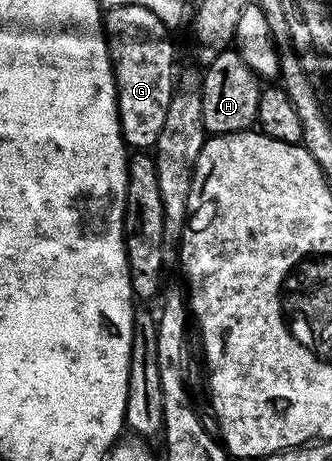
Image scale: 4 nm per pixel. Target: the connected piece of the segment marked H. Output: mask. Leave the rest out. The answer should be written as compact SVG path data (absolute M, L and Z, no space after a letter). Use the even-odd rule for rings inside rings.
M230 49L219 54L204 68L199 79L202 99L202 119L209 135L226 135L250 130L256 124L262 80L243 61L240 51Z

